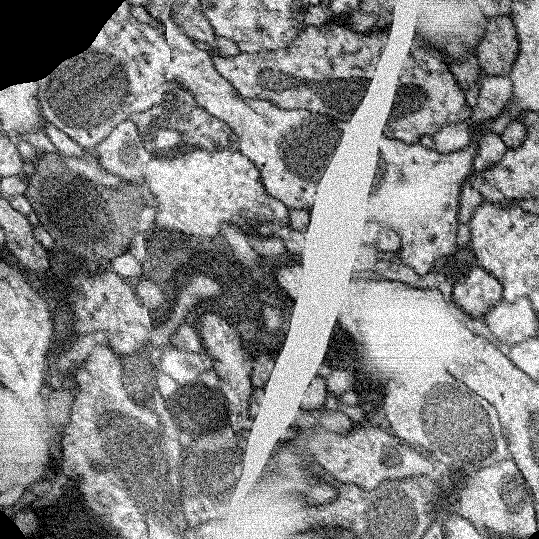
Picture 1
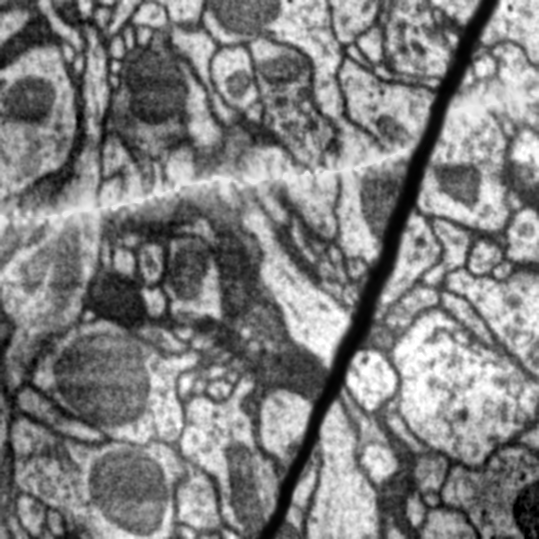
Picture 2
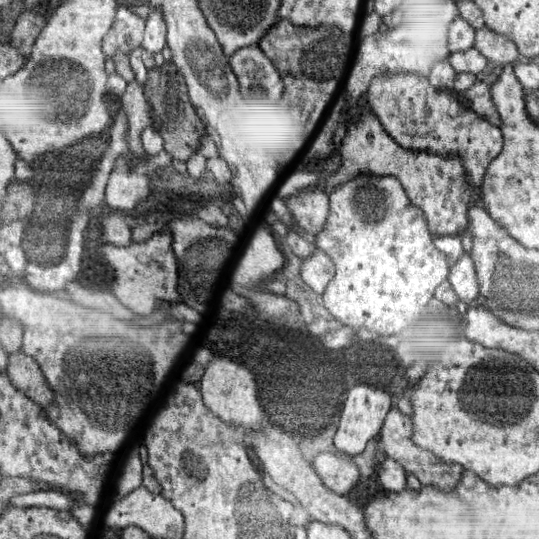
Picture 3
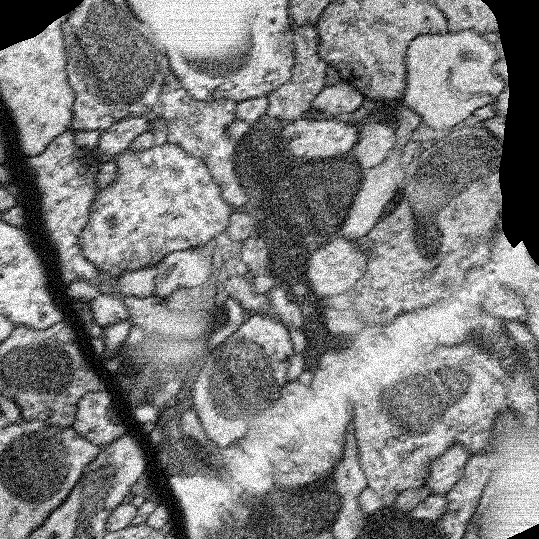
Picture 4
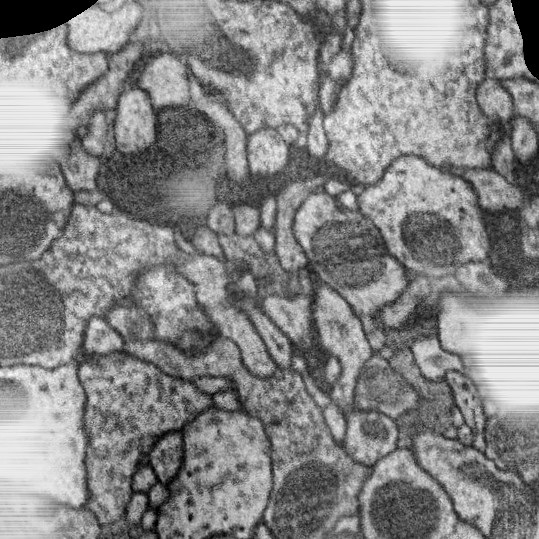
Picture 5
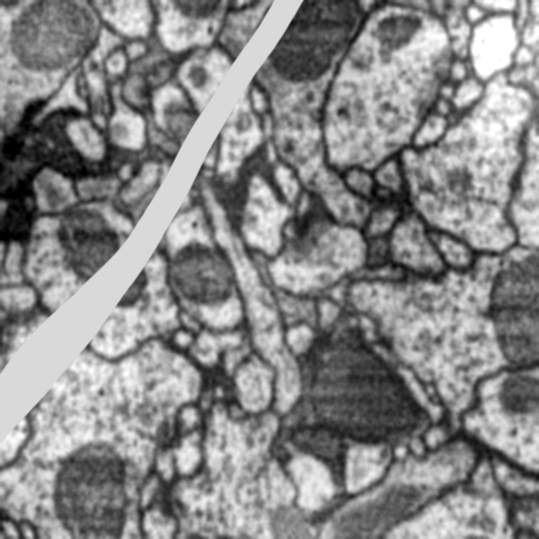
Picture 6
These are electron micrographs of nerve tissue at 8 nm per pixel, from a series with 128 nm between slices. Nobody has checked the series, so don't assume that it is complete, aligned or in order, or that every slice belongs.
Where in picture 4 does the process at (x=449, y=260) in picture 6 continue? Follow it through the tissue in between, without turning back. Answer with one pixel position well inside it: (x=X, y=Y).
(x=118, y=137)

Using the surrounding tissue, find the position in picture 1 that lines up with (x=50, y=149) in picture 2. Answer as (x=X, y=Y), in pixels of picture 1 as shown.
(x=41, y=330)

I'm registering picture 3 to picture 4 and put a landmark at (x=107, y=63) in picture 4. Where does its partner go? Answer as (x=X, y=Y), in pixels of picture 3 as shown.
(x=528, y=291)

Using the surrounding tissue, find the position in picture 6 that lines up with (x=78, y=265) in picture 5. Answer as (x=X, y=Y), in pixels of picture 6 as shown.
(x=469, y=337)

